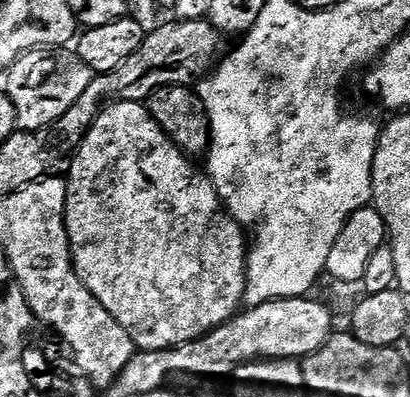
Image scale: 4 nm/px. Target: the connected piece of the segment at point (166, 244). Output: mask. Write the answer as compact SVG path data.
M113 102L101 109L94 120L90 132L82 140L78 152L72 158L72 166L68 169L66 181L68 195L64 205L64 227L72 249L72 263L76 269L78 280L86 284L86 288L130 332L130 340L134 340L137 350L165 350L192 342L195 338L203 338L205 334L216 330L223 322L235 318L244 302L244 288L248 279L248 252L245 231L232 219L224 209L212 179L203 169L195 166L189 155L183 154L179 148L162 132L162 128L150 116L147 105L142 102Z

